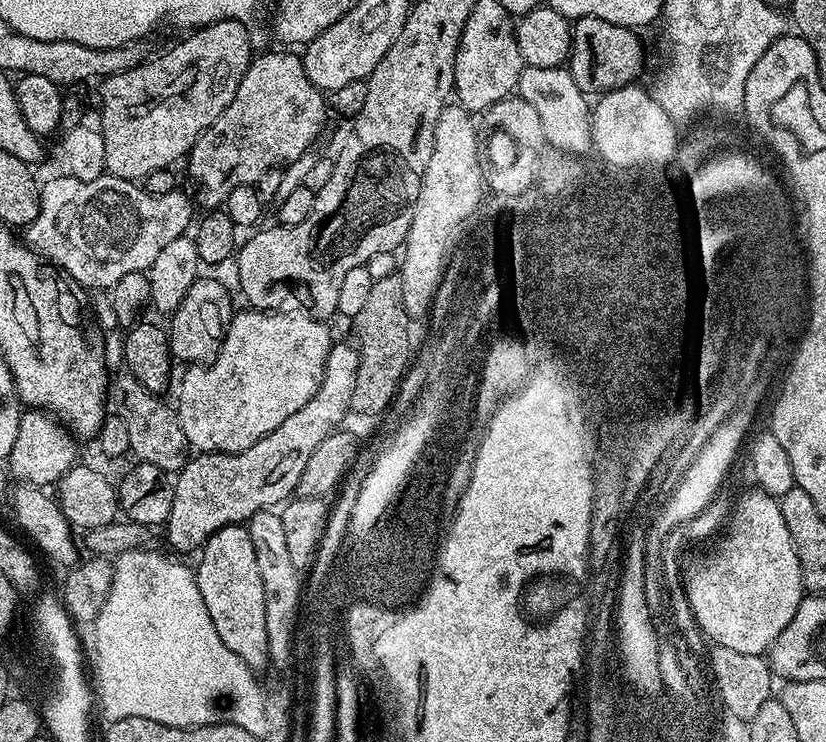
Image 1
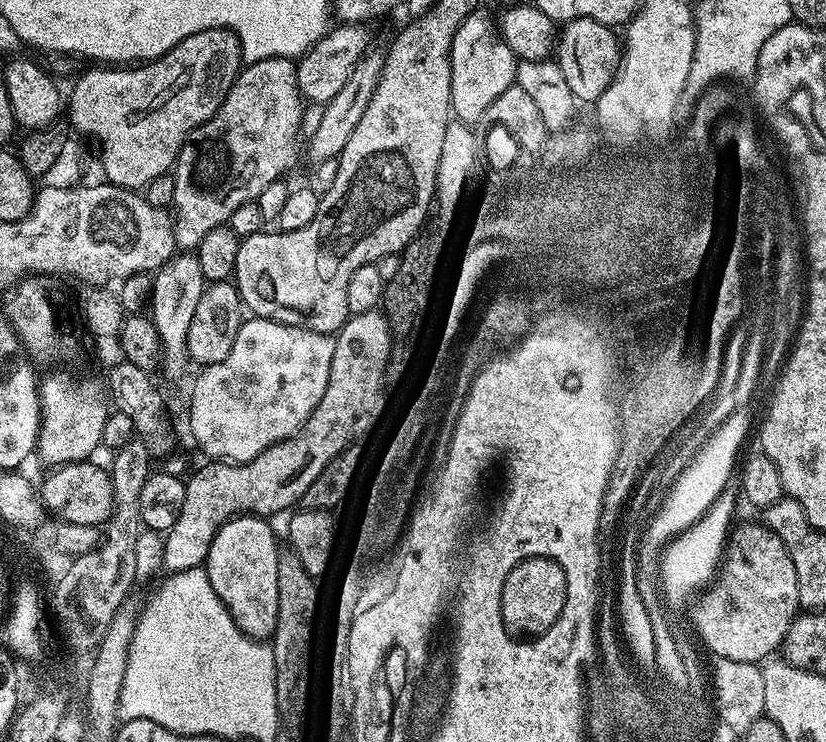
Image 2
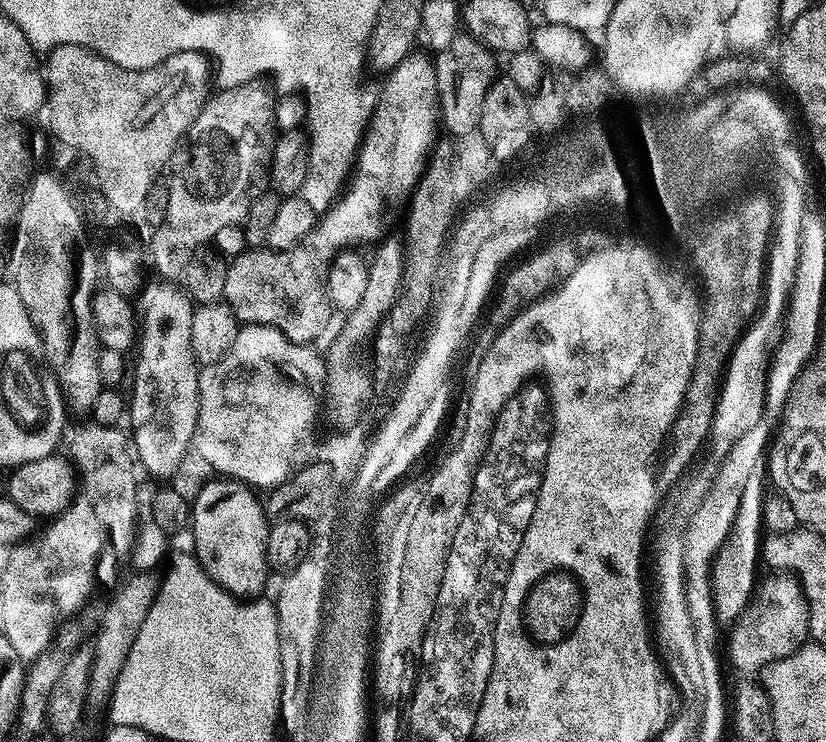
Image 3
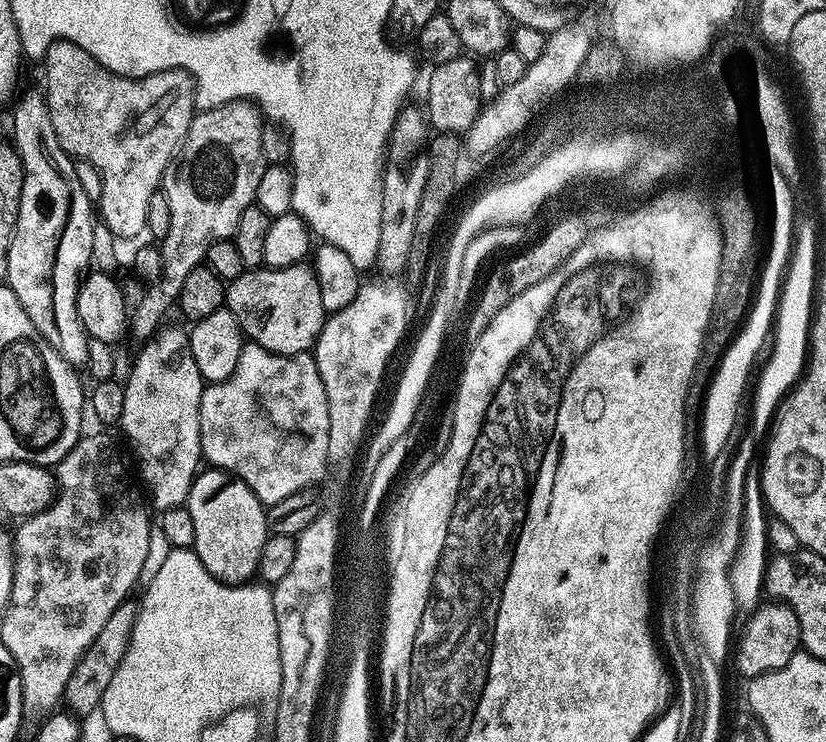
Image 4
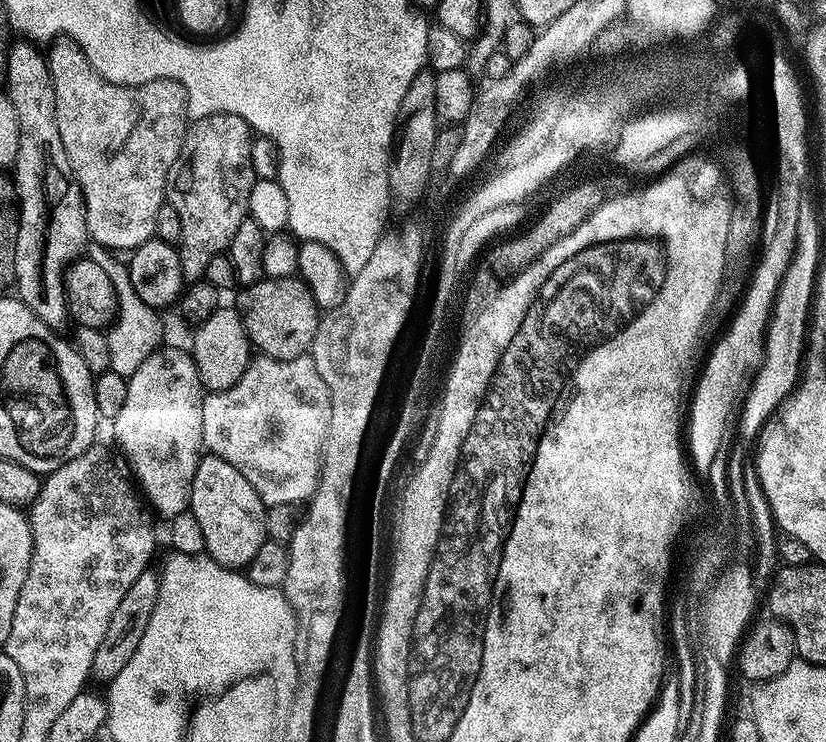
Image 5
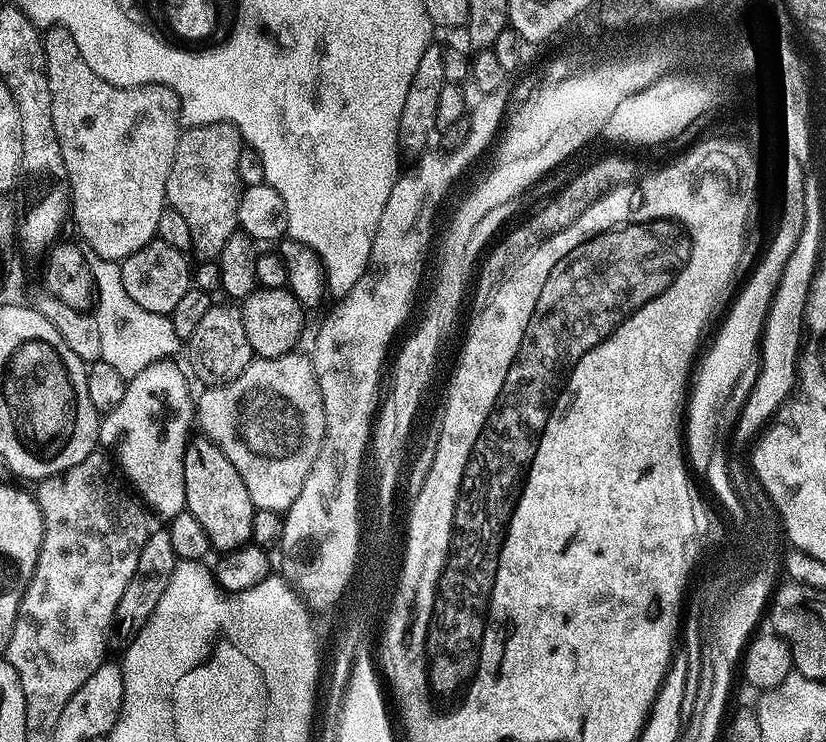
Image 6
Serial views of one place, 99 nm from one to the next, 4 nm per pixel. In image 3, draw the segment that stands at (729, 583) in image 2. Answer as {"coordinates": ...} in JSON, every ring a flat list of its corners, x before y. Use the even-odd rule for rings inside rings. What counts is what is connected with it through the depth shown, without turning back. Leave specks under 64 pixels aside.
{"coordinates":[[795,575,768,576,759,581,743,612,735,617,728,636,728,660,740,672,759,673,767,664,789,656,809,639,808,603]]}

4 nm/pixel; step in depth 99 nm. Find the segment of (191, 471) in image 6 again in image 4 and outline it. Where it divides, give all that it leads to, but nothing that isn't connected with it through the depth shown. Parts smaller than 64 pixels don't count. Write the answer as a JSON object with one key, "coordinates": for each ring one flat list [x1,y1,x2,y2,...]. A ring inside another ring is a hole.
{"coordinates":[[208,466,193,479,186,507,194,528,192,548,198,554,202,566,206,566,215,580,221,580,224,584,249,583,257,575,260,555,270,535,265,505,260,503,250,486,246,486,246,482,242,482,231,472,225,472,223,468]]}

